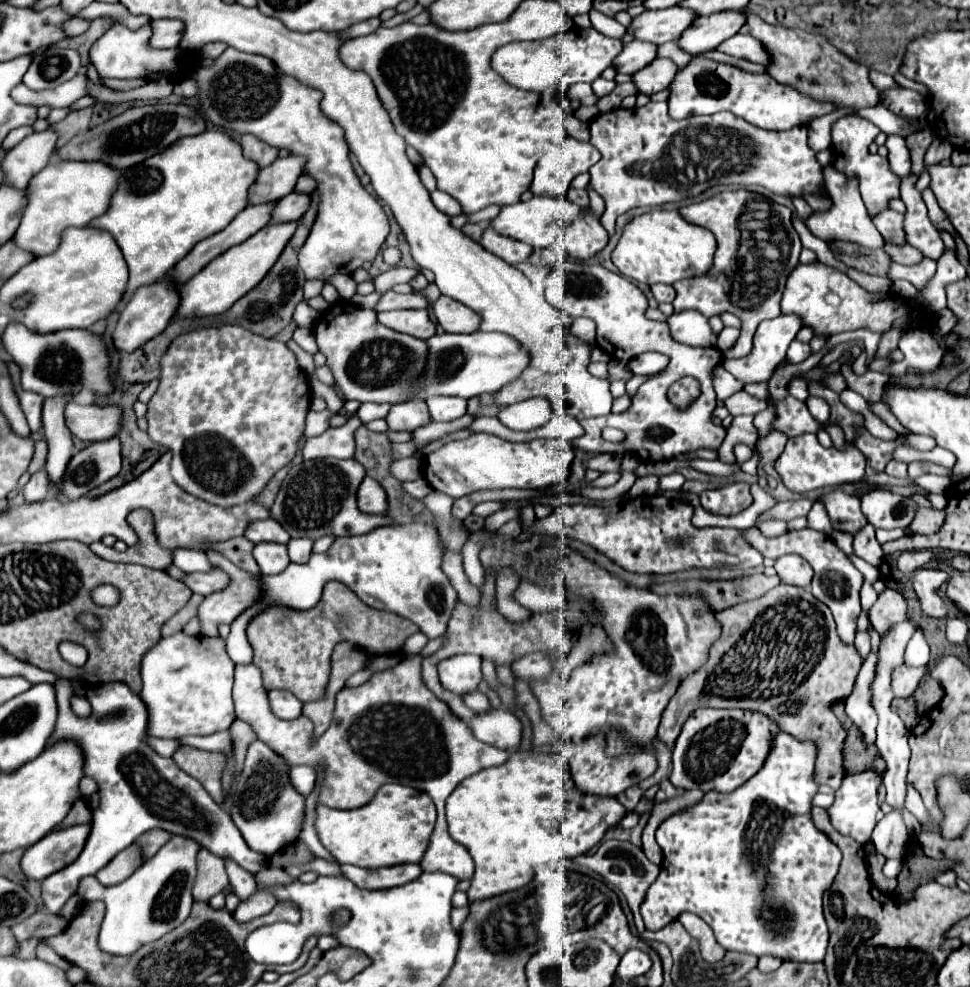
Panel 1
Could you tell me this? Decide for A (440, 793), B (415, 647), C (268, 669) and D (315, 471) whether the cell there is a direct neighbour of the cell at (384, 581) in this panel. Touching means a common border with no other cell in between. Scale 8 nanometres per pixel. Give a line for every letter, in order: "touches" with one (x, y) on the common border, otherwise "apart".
A: touches (243, 664)
B: touches (424, 634)
C: touches (317, 603)
D: touches (365, 533)

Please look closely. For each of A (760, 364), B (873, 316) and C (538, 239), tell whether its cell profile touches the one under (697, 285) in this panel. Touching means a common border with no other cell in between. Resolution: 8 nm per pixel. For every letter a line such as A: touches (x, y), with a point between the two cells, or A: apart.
A: touches (767, 319)
B: touches (784, 288)
C: apart

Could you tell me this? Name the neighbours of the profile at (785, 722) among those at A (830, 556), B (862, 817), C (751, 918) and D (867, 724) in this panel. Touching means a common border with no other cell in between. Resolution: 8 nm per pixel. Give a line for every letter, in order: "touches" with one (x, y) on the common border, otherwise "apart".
A: touches (832, 615)
B: touches (841, 784)
C: touches (816, 752)
D: touches (854, 680)

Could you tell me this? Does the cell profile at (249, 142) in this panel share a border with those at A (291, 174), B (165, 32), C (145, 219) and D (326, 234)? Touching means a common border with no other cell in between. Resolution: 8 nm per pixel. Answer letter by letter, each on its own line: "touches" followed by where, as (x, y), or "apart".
A: touches (268, 164)
B: apart
C: touches (246, 156)
D: touches (260, 139)

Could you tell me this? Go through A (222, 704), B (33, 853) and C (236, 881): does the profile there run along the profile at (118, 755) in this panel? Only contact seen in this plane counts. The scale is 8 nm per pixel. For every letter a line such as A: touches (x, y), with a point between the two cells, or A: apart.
A: touches (147, 712)
B: touches (75, 859)
C: touches (239, 864)

